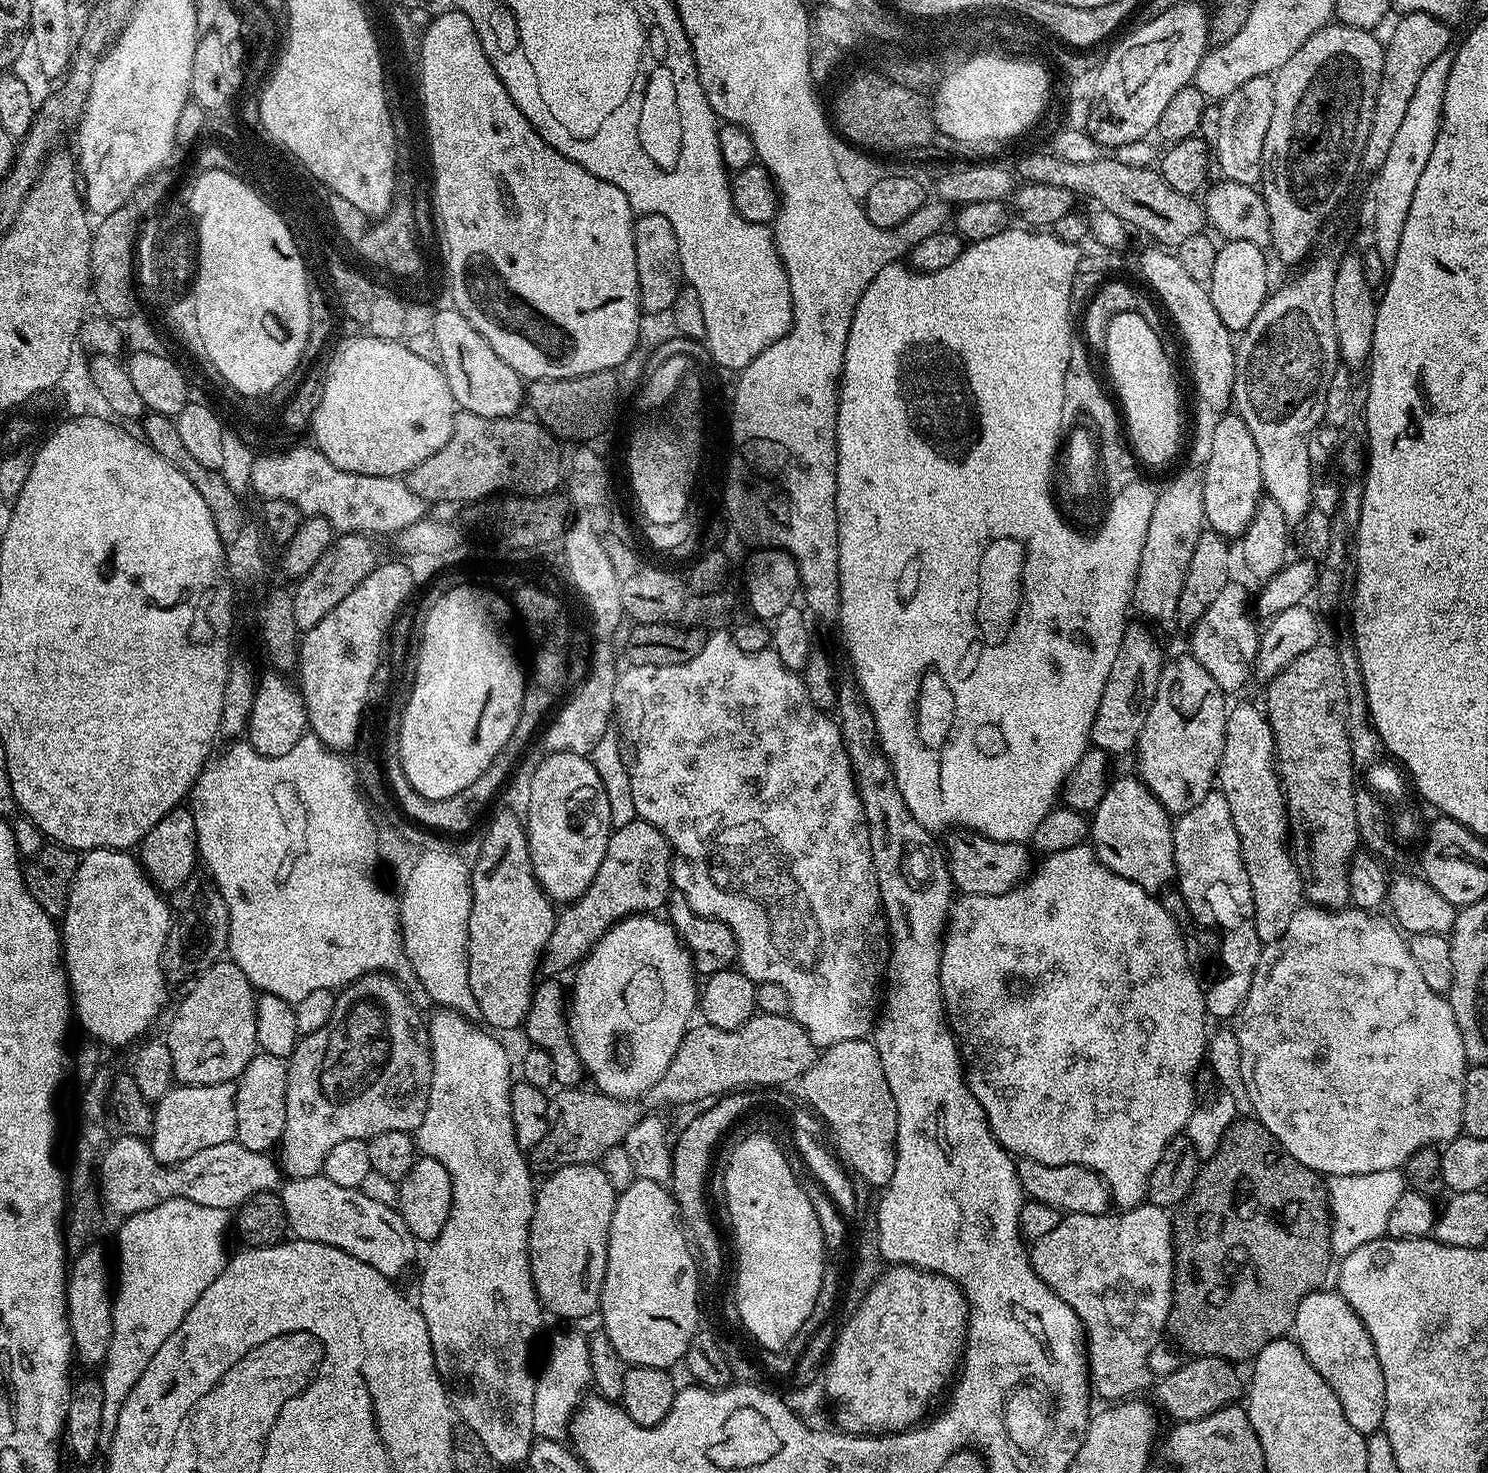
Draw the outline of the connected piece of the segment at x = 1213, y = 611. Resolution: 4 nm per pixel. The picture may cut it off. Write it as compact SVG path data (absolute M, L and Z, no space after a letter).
M1230 582L1218 590L1218 598L1214 598L1210 610L1206 610L1206 614L1202 614L1202 618L1198 618L1198 622L1190 629L1190 654L1198 663L1206 666L1210 678L1218 682L1225 694L1238 691L1247 682L1248 676L1250 680L1256 667L1260 632L1251 615L1253 616L1250 611L1250 592L1248 596L1242 585Z

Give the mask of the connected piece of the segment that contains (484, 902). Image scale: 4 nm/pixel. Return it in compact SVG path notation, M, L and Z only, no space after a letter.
M496 812L488 824L488 833L480 844L476 864L471 865L472 905L468 923L468 965L470 966L470 990L476 999L479 1019L484 1019L489 1029L516 1028L523 1025L528 1016L532 990L538 980L544 947L554 934L554 922L558 912L553 901L542 890L532 869L528 849L528 833L525 825L512 812Z

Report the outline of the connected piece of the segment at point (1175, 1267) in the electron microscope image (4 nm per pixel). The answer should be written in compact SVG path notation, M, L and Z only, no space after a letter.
M1237 1118L1226 1130L1220 1145L1211 1157L1199 1165L1199 1172L1189 1194L1175 1209L1172 1216L1172 1246L1174 1263L1172 1265L1172 1308L1168 1311L1167 1335L1173 1336L1188 1351L1189 1357L1220 1356L1224 1360L1239 1362L1251 1361L1266 1346L1275 1340L1285 1339L1292 1331L1294 1314L1298 1314L1298 1302L1306 1294L1317 1291L1328 1276L1328 1263L1334 1260L1332 1251L1332 1221L1330 1201L1325 1177L1319 1172L1302 1166L1293 1156L1288 1155L1280 1143L1266 1130L1259 1120Z

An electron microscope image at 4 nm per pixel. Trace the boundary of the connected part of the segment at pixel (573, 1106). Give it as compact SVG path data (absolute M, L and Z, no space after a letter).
M577 1086L557 1091L557 1096L551 1097L548 1133L546 1138L542 1138L542 1142L538 1142L538 1146L530 1152L530 1164L537 1173L551 1174L568 1164L595 1164L604 1157L606 1150L623 1144L624 1139L628 1137L629 1130L635 1124L640 1123L642 1113L636 1109L635 1103L619 1100L599 1090L591 1091L587 1092L584 1086Z

